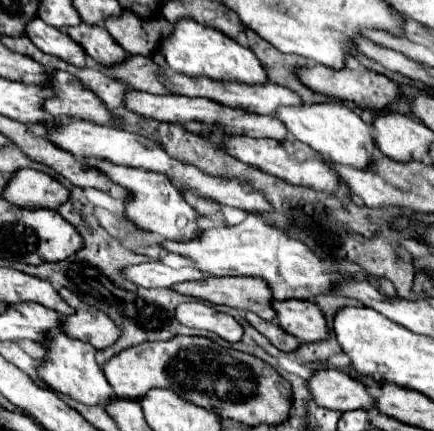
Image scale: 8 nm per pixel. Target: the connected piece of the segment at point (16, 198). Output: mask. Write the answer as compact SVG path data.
M24 168L12 174L8 188L2 192L2 198L20 208L56 210L70 198L70 190L44 172Z

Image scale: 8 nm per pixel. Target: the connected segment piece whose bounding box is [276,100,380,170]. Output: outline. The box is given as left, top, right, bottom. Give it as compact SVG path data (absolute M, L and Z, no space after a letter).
M340 100L330 102L318 102L318 104L302 104L302 106L282 106L276 110L276 118L288 128L288 132L308 144L312 150L322 154L324 160L346 164L354 168L370 168L374 156L380 156L378 148L372 144L372 134L366 122L360 120L358 114L354 114L348 106L344 106Z

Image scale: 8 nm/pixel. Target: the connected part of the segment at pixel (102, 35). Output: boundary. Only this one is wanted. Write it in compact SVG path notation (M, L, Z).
M82 22L74 28L66 28L66 34L84 48L94 64L96 60L100 60L100 64L112 64L112 60L120 60L120 56L124 56L120 44L116 44L116 40L108 36L108 30L104 26L92 26Z

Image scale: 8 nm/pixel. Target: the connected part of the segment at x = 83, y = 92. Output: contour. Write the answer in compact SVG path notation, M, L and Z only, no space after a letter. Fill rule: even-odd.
M56 72L52 76L52 90L56 96L44 102L44 110L48 110L56 118L78 118L96 124L114 124L116 116L104 106L104 102L88 90L74 74Z

